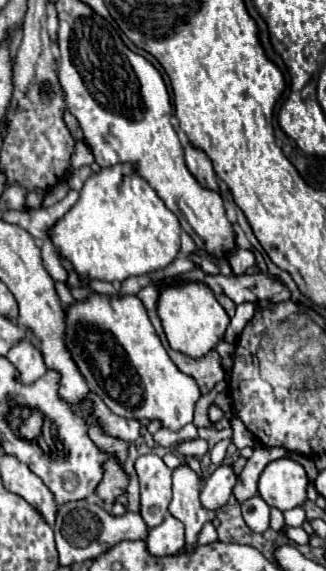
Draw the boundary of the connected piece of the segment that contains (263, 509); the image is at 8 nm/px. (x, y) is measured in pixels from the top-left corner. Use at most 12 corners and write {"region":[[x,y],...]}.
{"region":[[260,496],[242,504],[242,518],[252,532],[270,524],[270,506]]}

